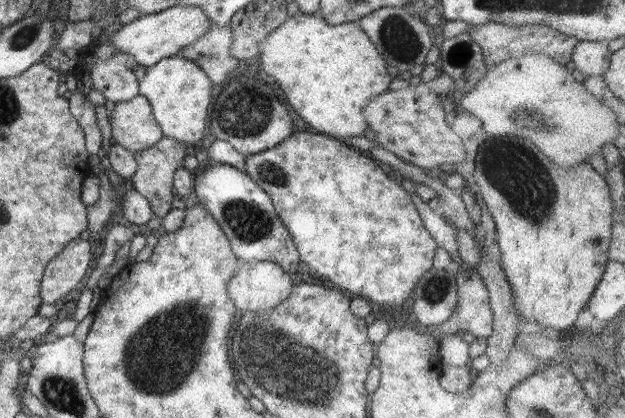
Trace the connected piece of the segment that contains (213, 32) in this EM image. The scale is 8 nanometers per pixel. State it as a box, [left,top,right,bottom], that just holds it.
[175,22,238,86]

